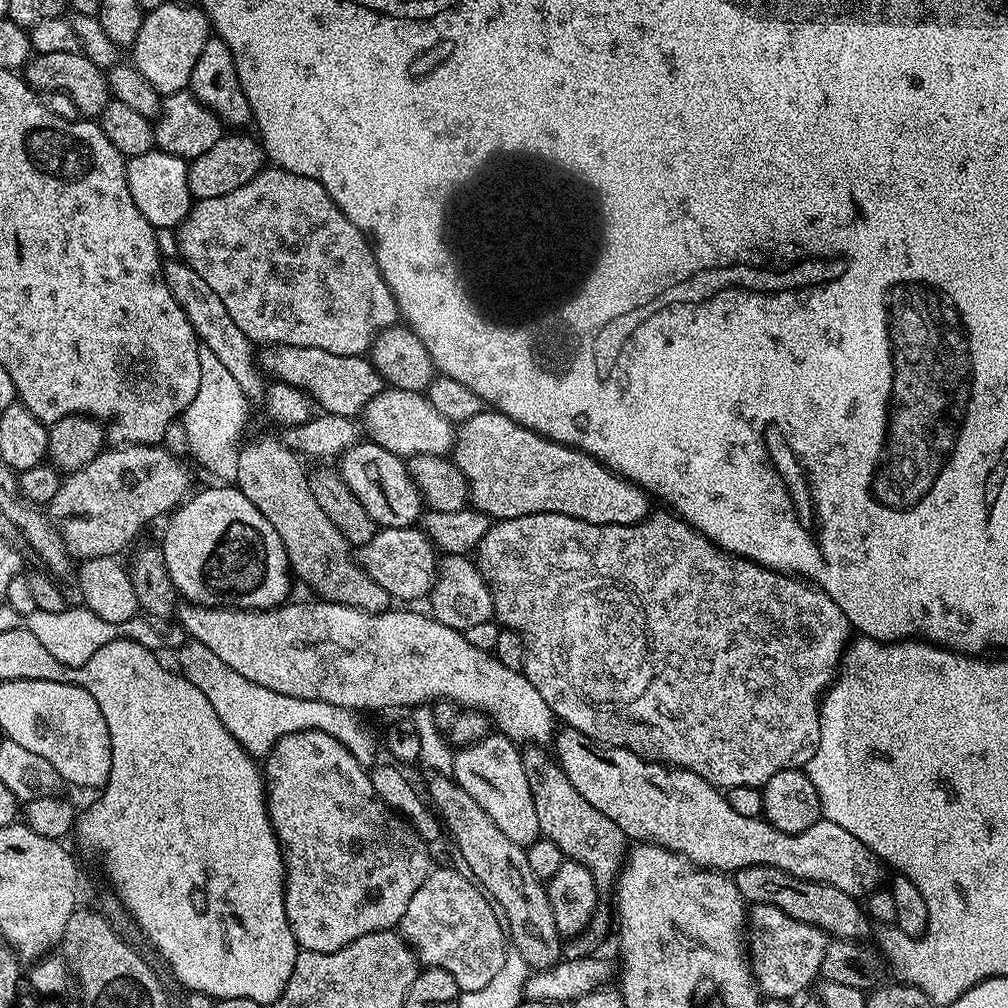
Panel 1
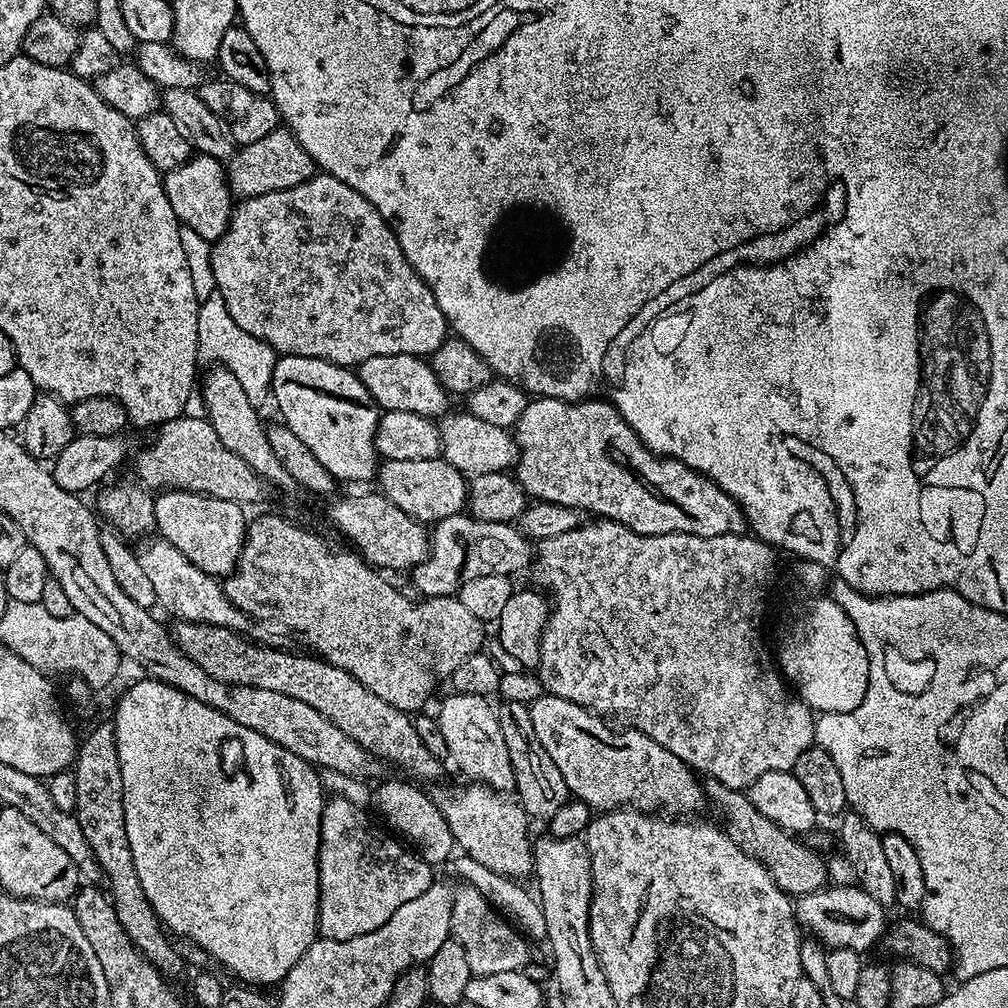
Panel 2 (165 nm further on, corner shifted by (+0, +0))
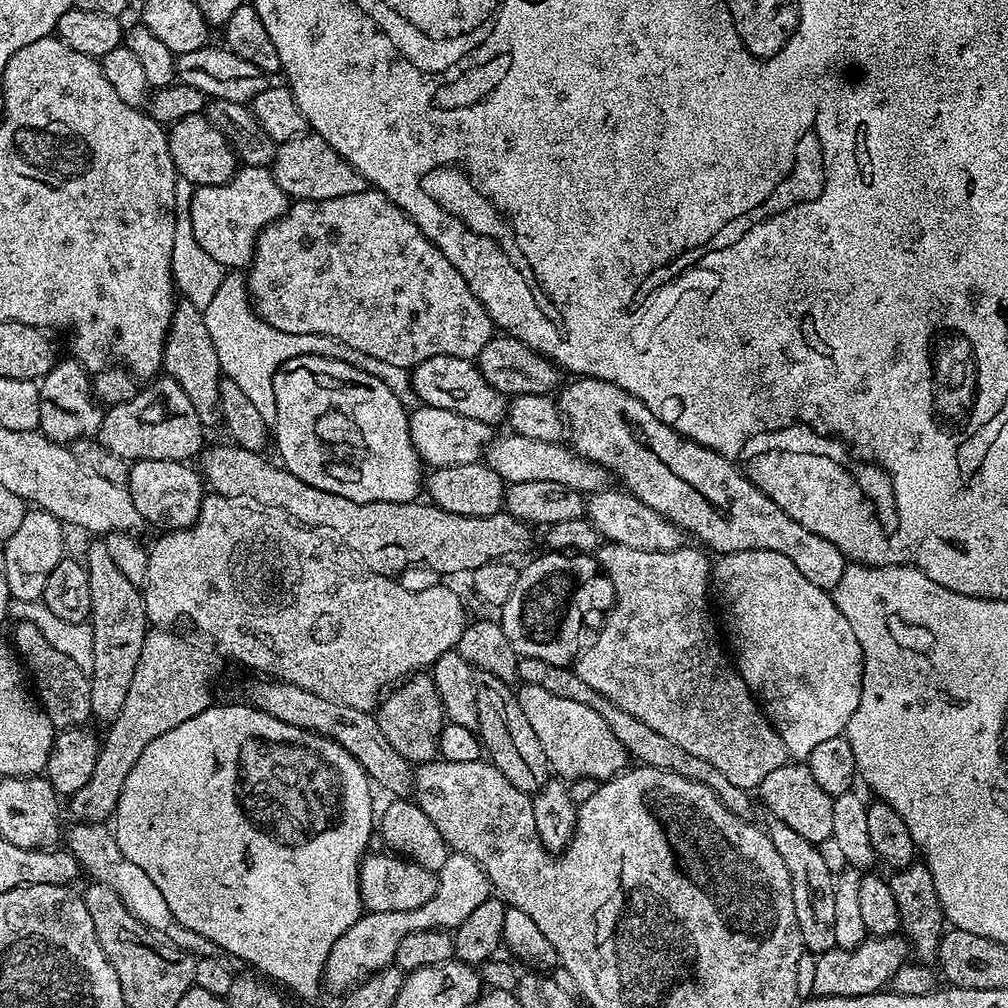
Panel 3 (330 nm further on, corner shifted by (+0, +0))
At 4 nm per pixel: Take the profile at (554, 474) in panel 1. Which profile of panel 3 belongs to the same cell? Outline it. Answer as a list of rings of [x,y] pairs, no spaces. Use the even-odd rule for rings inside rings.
[[[589,376],[572,378],[569,381],[568,385],[564,384],[559,389],[561,392],[558,403],[560,413],[566,421],[571,447],[579,456],[585,456],[599,468],[606,469],[615,479],[617,476],[621,480],[619,483],[623,491],[646,502],[650,510],[658,510],[662,518],[674,522],[689,537],[697,536],[701,540],[699,543],[713,553],[770,550],[786,554],[786,558],[790,558],[790,562],[798,566],[802,578],[814,582],[814,586],[825,590],[838,586],[846,563],[842,550],[838,550],[834,542],[826,542],[826,538],[818,538],[818,534],[810,534],[806,526],[794,522],[794,518],[790,518],[790,514],[786,514],[786,510],[779,508],[769,496],[762,494],[762,490],[758,490],[758,486],[754,486],[754,482],[750,482],[750,478],[733,461],[714,450],[703,448],[698,442],[678,435],[673,428],[666,426],[666,422],[650,414],[650,410],[646,410],[646,406],[638,402],[634,394],[622,390],[622,386],[614,386],[614,382]]]

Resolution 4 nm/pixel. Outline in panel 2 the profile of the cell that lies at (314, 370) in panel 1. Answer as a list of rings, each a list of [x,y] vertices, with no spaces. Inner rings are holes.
[[[390,354],[382,358],[366,358],[358,365],[362,386],[374,398],[377,408],[388,411],[410,411],[419,416],[443,418],[449,415],[450,394],[432,370],[427,359],[410,354]]]

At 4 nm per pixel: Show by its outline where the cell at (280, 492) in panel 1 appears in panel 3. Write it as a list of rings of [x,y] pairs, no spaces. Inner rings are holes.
[[[185,298],[177,303],[172,315],[172,328],[168,331],[168,341],[164,343],[162,368],[167,375],[179,382],[182,390],[186,390],[186,398],[190,398],[201,424],[211,426],[221,423],[222,369],[218,362],[218,350],[214,350],[214,338],[210,338],[210,330],[206,330],[202,309]]]

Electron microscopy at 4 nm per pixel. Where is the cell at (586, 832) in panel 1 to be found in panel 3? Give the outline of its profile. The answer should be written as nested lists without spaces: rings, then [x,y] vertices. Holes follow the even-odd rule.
[[[477,671],[474,675],[476,687],[476,705],[480,726],[478,735],[487,759],[507,780],[518,786],[518,790],[535,794],[548,779],[550,769],[546,750],[542,750],[542,742],[538,742],[538,734],[534,734],[526,714],[522,714],[522,706],[518,706],[516,692],[502,678],[494,678],[494,674]]]

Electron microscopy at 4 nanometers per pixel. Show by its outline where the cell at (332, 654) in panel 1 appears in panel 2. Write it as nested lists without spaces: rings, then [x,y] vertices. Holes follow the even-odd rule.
[[[152,538],[145,544],[148,545],[139,549],[138,555],[142,562],[142,571],[154,586],[156,602],[161,609],[164,607],[170,615],[176,616],[177,621],[185,620],[194,624],[213,624],[233,630],[244,630],[250,624],[249,617],[228,601],[221,581],[198,570],[198,566],[194,566],[194,562],[190,562],[190,558],[182,554],[182,550],[163,538]]]

